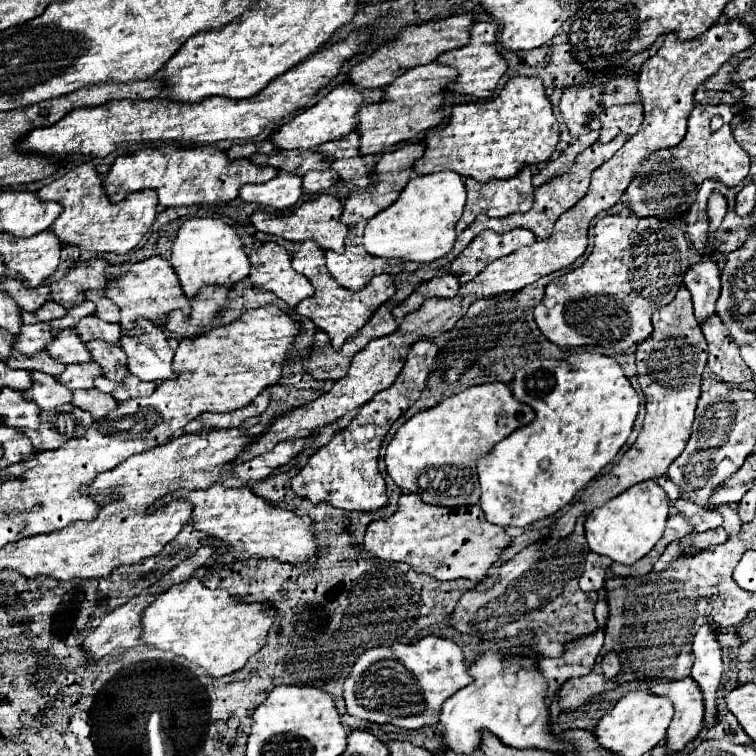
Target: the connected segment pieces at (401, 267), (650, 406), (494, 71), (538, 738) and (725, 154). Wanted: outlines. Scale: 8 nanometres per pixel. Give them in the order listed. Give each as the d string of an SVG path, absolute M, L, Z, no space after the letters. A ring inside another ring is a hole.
M349 237L345 241L343 255L327 251L325 257L327 257L327 269L333 275L333 279L351 291L359 291L373 275L379 273L397 275L401 271L415 271L419 267L413 261L385 261L373 257L357 243L351 243Z
M685 285L677 291L675 299L653 313L653 333L641 345L637 345L637 379L645 395L645 421L637 441L631 449L609 469L609 473L595 479L595 489L571 505L571 509L551 523L549 535L541 539L539 549L547 549L557 537L573 533L575 521L587 515L593 507L601 507L611 497L623 493L631 485L647 479L655 479L667 473L667 467L681 455L689 437L695 417L695 405L701 395L699 383L707 365L707 341L701 333L701 325L693 315L691 293Z
M473 23L471 31L469 31L469 43L451 51L441 53L439 59L435 59L441 65L449 65L453 69L457 69L457 79L449 83L449 91L453 93L463 93L463 95L473 95L473 97L491 97L497 81L501 79L501 75L507 69L507 61L499 55L497 51L497 23Z
M499 643L485 651L469 669L475 679L473 685L457 691L449 701L445 701L441 709L439 723L443 727L439 753L455 751L457 755L473 755L481 745L483 731L491 731L505 745L517 749L547 749L565 753L565 745L551 735L549 729L549 709L543 703L547 693L547 681L541 671L527 671L517 663L511 667L503 667L503 659L507 657L507 649L511 645Z
M697 103L689 115L689 129L685 139L675 149L663 149L645 159L641 167L641 177L635 177L625 193L625 201L635 211L637 217L659 217L671 219L683 215L695 201L695 193L703 179L723 181L727 187L739 185L749 173L749 155L735 143L729 121L733 111L729 105L701 105ZM715 115L723 115L725 123L719 131L711 131L709 123Z

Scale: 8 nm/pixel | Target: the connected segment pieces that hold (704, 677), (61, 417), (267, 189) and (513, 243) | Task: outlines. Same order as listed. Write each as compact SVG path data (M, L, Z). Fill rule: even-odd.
M703 625L693 639L695 665L691 677L699 683L705 697L705 725L713 725L717 715L715 693L721 679L721 645L711 625Z
M61 405L61 409L43 411L41 413L41 427L37 431L25 429L23 433L31 439L37 451L55 449L65 445L65 441L73 437L83 437L89 425L93 425L91 413L77 409L75 405Z
M279 173L261 185L243 185L239 199L245 203L257 203L273 209L293 207L301 197L301 177Z
M513 229L507 233L493 233L481 231L465 249L463 253L451 263L451 271L457 273L461 283L471 281L477 277L491 261L513 253L519 247L535 243L537 237L529 229Z

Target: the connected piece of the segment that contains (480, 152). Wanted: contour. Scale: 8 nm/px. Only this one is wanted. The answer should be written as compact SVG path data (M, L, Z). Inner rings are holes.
M511 77L501 93L483 103L459 103L451 109L451 121L425 135L425 155L415 161L415 173L455 171L463 177L487 183L489 179L509 179L523 165L547 161L559 143L559 123L539 77Z

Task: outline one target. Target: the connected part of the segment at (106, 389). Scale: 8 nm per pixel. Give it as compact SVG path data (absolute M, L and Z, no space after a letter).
M133 375L127 377L125 381L121 381L121 383L113 383L113 381L105 379L105 377L99 377L95 381L95 387L99 391L103 391L103 393L111 393L117 401L127 401L127 399L137 399L137 397L151 395L155 391L157 383L145 383L145 381L141 381L141 379L133 377Z

